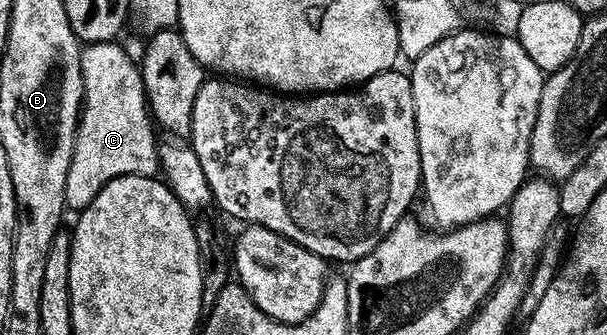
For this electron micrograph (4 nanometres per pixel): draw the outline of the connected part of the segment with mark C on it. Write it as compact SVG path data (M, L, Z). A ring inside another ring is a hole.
M119 42L110 43L90 43L87 44L80 52L80 68L82 69L82 85L84 86L84 101L80 113L80 122L76 127L76 144L73 145L73 157L70 161L69 172L66 173L66 189L65 189L65 208L69 212L79 213L90 205L90 201L94 201L94 197L103 187L110 181L114 181L114 177L122 177L123 175L151 175L155 176L156 172L156 135L153 120L150 118L150 112L146 104L146 96L144 93L144 79L140 75L140 69L137 60L131 59L122 48Z

